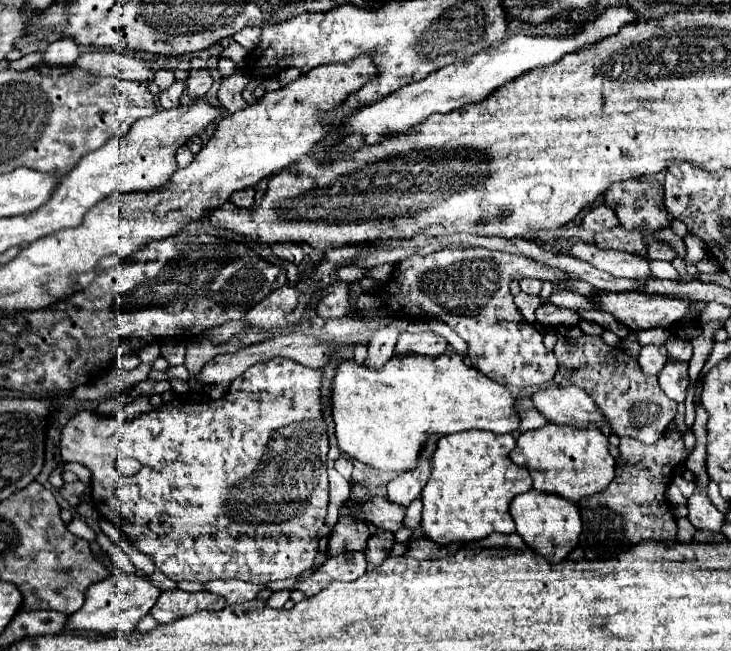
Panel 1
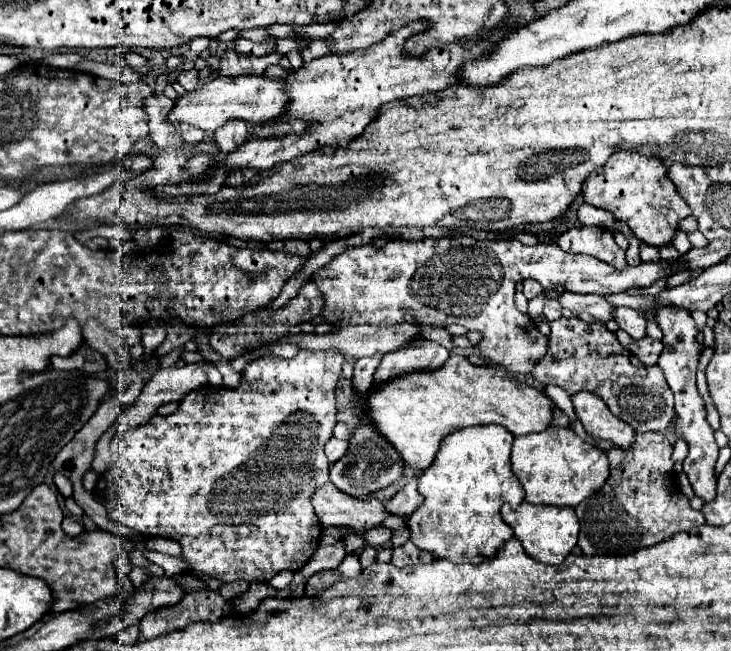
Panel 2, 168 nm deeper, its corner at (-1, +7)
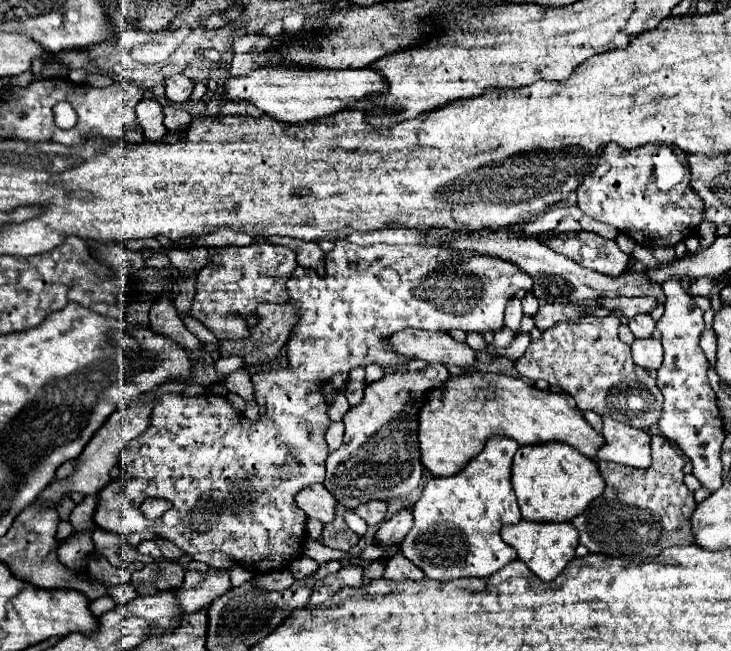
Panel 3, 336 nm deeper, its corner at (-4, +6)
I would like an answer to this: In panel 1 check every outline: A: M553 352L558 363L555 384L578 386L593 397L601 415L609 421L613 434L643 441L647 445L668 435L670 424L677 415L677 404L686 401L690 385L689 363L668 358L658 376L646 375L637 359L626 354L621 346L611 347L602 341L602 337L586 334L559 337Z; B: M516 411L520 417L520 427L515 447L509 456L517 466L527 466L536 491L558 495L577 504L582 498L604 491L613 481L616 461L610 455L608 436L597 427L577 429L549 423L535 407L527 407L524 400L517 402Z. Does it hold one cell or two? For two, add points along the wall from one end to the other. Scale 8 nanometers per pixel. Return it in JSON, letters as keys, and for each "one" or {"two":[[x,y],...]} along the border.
{"A":{"two":[[657,376],[660,389],[676,404]]},"B":{"two":[[548,423],[537,428],[525,430],[518,435]]}}

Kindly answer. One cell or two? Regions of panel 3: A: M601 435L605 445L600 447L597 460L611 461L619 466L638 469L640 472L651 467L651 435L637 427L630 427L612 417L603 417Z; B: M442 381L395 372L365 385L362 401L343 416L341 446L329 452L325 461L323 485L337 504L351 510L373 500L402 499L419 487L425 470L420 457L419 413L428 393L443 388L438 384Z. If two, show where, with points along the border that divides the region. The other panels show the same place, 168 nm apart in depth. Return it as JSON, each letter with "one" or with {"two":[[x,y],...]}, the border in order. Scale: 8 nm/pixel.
{"A":"one","B":"one"}

